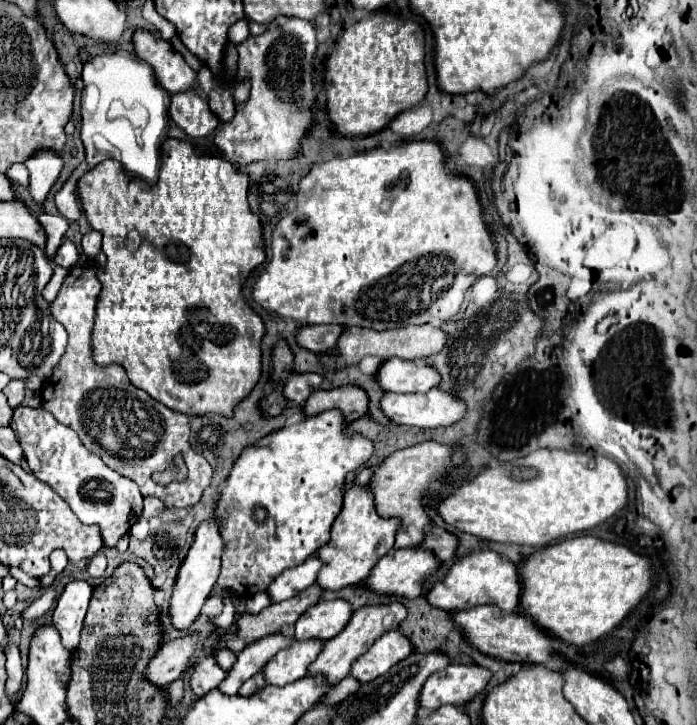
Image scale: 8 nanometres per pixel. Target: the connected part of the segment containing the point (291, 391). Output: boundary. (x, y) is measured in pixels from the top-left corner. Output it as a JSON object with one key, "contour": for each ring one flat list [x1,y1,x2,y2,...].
{"contour":[[305,372,305,374,291,374,285,384,285,396,291,404,303,404,315,388,325,380,323,374,317,372]]}

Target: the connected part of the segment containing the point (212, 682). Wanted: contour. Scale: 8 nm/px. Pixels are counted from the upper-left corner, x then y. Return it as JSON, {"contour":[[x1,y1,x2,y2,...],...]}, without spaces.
{"contour":[[211,652,201,664,195,666,195,672,191,676,191,688,197,696,205,696,213,688,217,688,225,680,225,672,215,662,215,652]]}

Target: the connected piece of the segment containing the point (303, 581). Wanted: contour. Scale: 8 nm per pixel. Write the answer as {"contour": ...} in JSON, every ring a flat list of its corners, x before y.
{"contour":[[311,556,307,562,281,572,273,582,271,588,267,590,267,594,271,596,273,602,281,602,287,598,293,598,295,594,303,592,305,588,309,588,311,584,315,584,319,570,323,568,323,560,319,556]]}

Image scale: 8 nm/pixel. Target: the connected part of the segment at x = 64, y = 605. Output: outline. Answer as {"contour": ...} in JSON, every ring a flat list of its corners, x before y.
{"contour":[[73,580,65,586,53,610,53,624,61,634,61,644,73,652,79,646,85,612,93,588,85,580]]}

